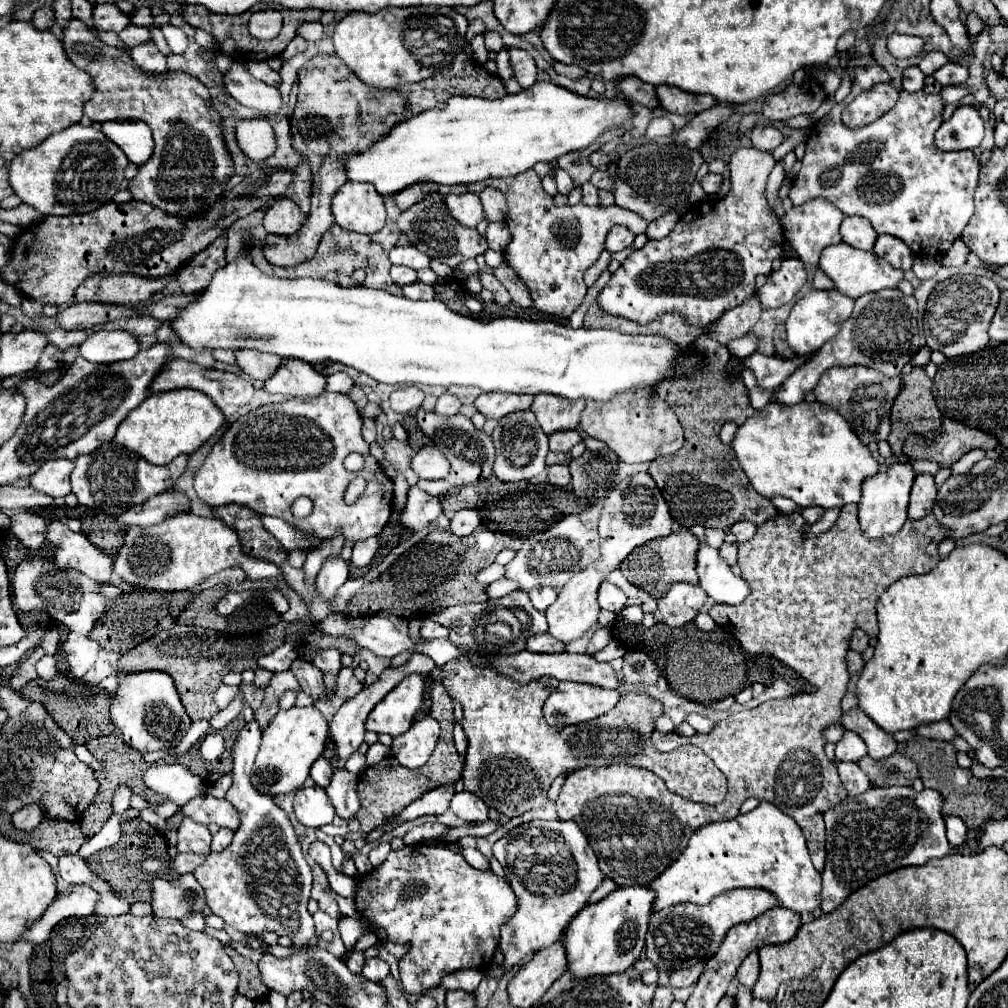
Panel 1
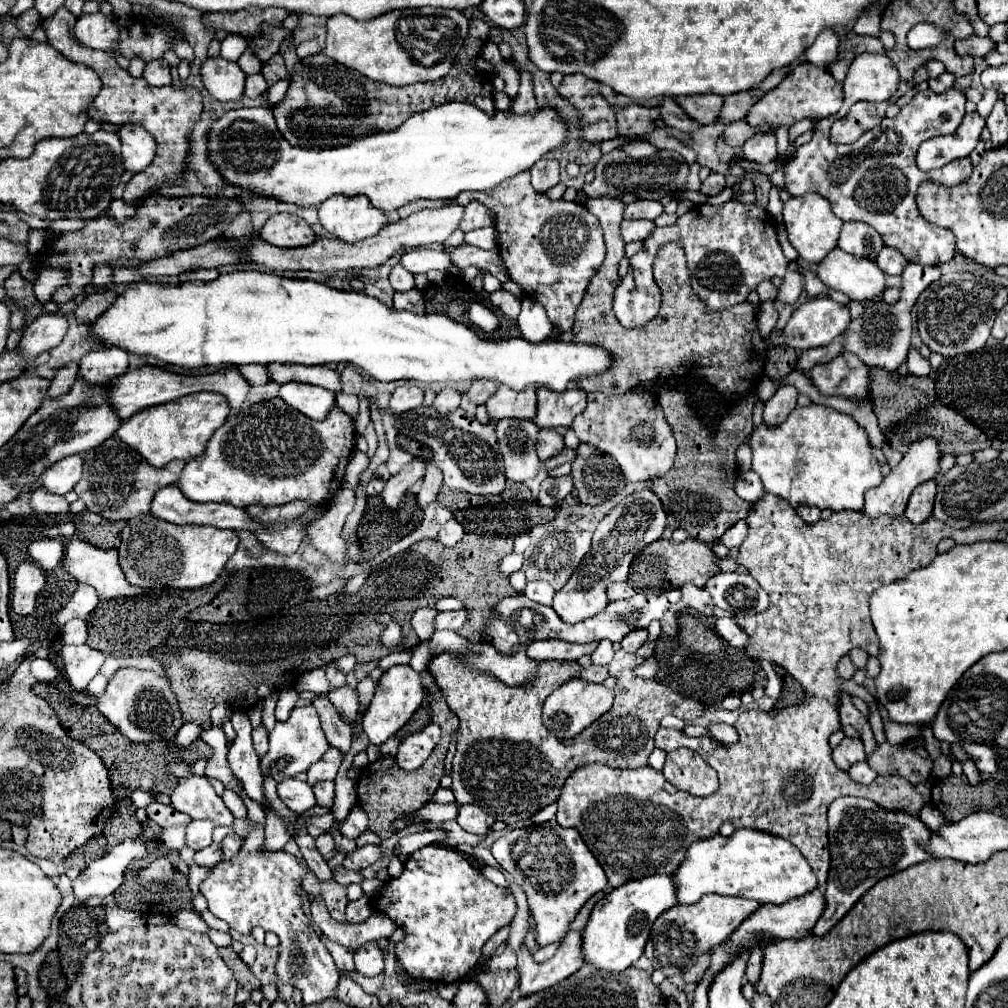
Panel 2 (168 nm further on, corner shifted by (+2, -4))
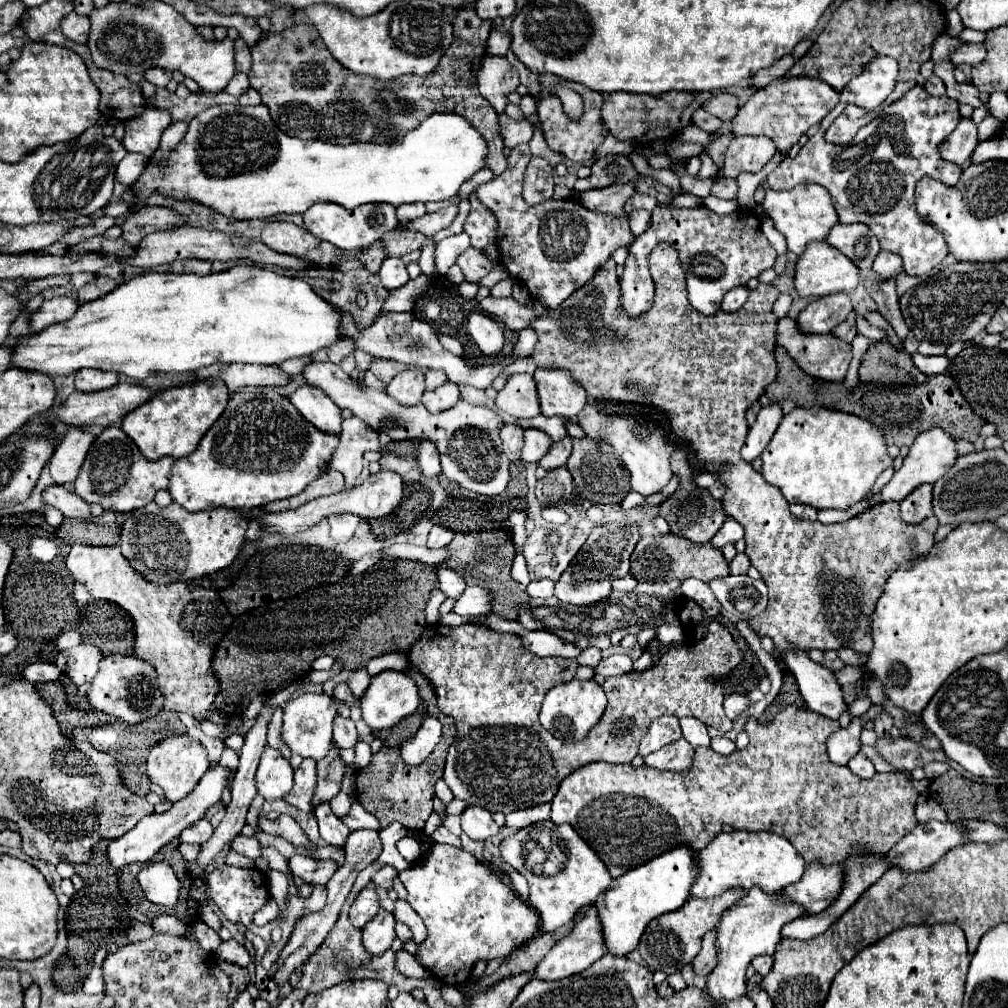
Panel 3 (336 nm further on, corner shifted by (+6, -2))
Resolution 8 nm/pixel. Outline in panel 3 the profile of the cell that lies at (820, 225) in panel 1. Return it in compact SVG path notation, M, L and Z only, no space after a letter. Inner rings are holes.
M799 184L791 190L771 190L767 188L763 200L765 214L773 220L773 226L787 238L787 248L793 254L803 254L807 242L811 240L825 240L827 232L839 222L837 212L831 202L831 194L819 184Z

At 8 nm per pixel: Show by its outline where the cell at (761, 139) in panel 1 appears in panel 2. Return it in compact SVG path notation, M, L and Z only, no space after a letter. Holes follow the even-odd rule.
M773 132L755 134L743 144L743 154L747 160L767 164L777 158L777 138Z

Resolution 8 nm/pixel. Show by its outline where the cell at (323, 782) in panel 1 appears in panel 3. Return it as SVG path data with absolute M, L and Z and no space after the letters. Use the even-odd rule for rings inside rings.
M329 804L317 806L317 808L315 808L315 816L317 816L317 820L319 820L321 838L323 838L327 844L343 846L343 842L347 840L347 834L351 834L351 830L331 812Z

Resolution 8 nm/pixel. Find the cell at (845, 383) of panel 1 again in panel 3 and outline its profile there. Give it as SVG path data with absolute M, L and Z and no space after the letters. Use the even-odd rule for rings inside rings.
M789 316L779 320L777 326L777 344L783 346L787 350L787 354L811 376L815 378L823 378L823 380L831 380L831 382L841 382L847 374L849 362L851 362L851 344L845 340L835 338L833 334L815 334L815 336L807 336L807 334L799 334L797 322L791 320Z

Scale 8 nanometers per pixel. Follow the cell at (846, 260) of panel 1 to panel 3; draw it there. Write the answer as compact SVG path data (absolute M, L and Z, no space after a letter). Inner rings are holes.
M809 242L807 250L795 262L795 290L801 298L821 298L833 292L849 292L857 288L859 280L861 276L853 262L839 254L833 246L827 246L827 242Z

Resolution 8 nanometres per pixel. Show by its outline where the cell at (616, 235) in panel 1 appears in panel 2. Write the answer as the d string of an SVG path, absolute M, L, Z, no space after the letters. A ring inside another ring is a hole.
M623 220L621 236L627 244L635 242L635 240L645 240L653 228L655 228L655 224L651 220Z

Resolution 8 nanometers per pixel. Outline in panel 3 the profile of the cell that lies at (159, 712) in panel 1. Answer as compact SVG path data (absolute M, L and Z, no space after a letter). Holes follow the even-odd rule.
M111 654L101 660L99 672L91 680L87 700L95 710L115 716L127 724L139 724L163 710L163 694L157 688L155 668L137 656L123 656L123 654Z

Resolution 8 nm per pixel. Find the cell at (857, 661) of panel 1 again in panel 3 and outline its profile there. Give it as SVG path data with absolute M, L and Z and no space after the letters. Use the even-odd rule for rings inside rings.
M827 650L827 652L823 652L823 666L829 668L831 672L837 672L837 670L841 670L845 664L841 662L841 658L837 656L835 650Z

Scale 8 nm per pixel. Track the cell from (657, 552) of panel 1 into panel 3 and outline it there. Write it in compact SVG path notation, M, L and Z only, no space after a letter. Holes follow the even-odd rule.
M661 534L641 538L631 554L631 576L637 582L659 582L659 580L685 580L699 578L703 582L711 582L719 576L729 576L729 562L723 558L723 552L707 544L693 544L677 534Z

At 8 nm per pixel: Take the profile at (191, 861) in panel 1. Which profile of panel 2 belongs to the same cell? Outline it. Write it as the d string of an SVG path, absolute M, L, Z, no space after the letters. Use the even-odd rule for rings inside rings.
M213 842L211 846L195 852L195 862L197 862L199 866L213 868L219 860L221 860L221 844L219 844L219 842Z

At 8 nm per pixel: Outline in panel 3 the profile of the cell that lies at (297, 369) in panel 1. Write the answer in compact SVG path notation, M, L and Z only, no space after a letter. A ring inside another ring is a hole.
M301 386L289 396L299 414L325 434L341 436L341 408L317 386Z

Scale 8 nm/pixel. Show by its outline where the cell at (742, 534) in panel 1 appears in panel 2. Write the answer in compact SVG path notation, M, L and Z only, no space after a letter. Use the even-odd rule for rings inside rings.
M739 520L735 526L731 526L725 534L723 534L723 538L721 538L721 542L727 546L727 548L739 548L741 546L741 542L747 538L747 522L745 520Z

